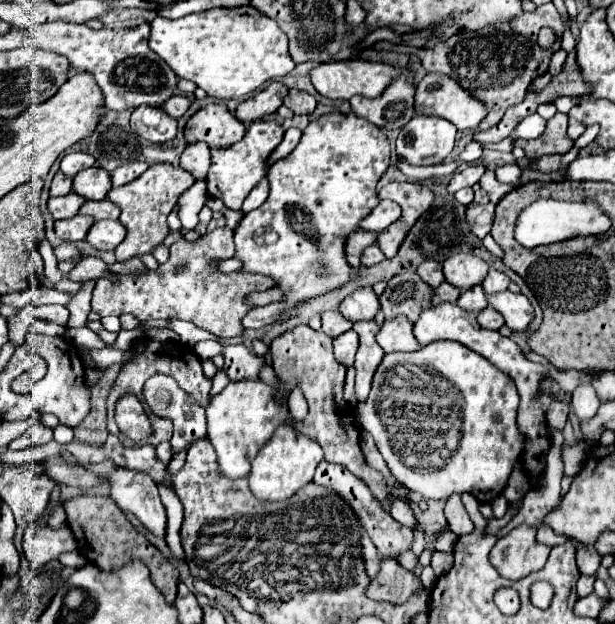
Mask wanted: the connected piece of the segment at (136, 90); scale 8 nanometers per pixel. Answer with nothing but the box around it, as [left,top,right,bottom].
[26,21,178,111]

